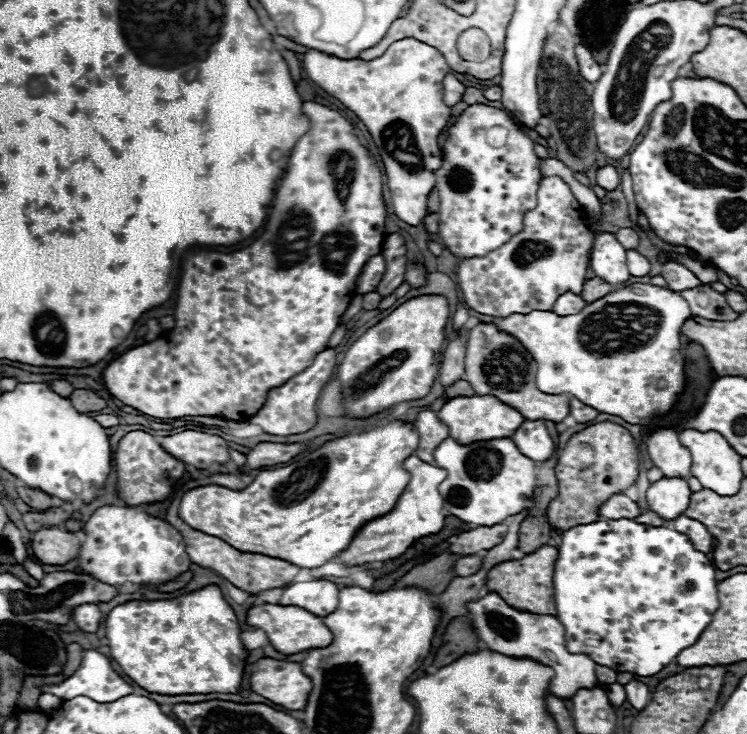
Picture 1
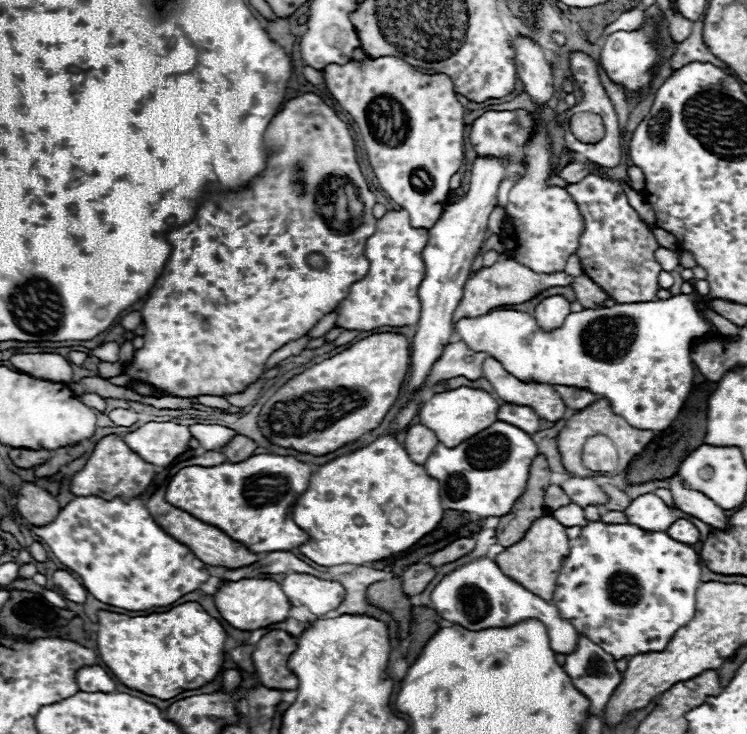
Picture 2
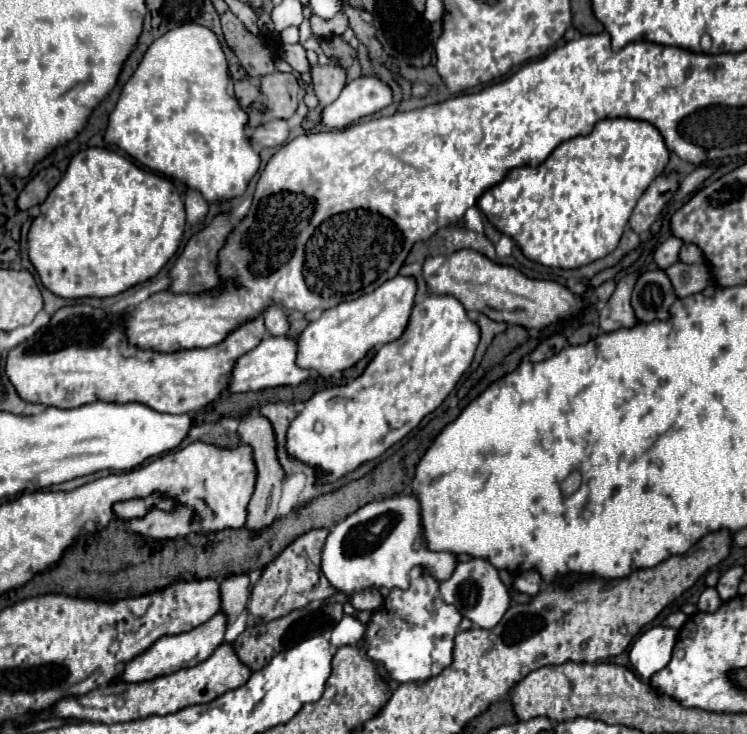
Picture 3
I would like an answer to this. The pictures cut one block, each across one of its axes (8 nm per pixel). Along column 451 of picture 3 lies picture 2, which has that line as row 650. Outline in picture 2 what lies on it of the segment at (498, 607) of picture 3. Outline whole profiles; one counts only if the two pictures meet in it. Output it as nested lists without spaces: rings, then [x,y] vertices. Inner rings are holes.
[[[580,636],[580,640],[578,640],[578,650],[576,650],[574,654],[568,654],[568,656],[566,656],[564,670],[566,670],[566,674],[570,676],[574,688],[576,688],[578,692],[582,692],[582,694],[590,700],[588,714],[602,718],[610,696],[614,694],[616,686],[620,686],[620,682],[622,682],[622,674],[616,670],[614,658],[612,658],[608,652],[604,652],[602,646],[598,646],[598,644],[594,644],[592,640]]]

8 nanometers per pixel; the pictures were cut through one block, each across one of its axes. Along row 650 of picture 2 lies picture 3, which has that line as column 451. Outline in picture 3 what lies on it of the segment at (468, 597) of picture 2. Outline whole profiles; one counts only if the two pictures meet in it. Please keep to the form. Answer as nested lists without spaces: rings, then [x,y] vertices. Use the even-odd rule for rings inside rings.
[[[406,494],[404,498],[396,496],[368,502],[338,522],[324,540],[320,566],[330,586],[352,598],[366,588],[406,590],[410,586],[408,574],[414,566],[420,566],[424,574],[428,572],[440,582],[448,580],[456,558],[450,552],[428,552],[424,548],[424,536],[420,536],[420,504],[416,504],[412,494]]]

